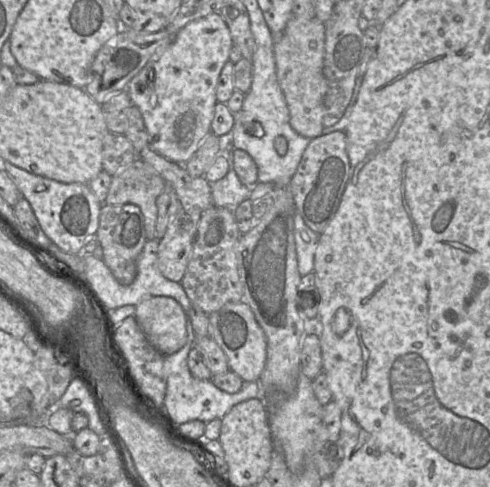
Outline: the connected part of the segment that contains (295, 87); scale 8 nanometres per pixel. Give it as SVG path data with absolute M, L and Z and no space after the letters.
M292 16L279 40L274 42L277 78L289 109L290 125L299 135L313 139L323 135L324 98L327 82L323 74L325 53L325 27L317 17L311 20Z

